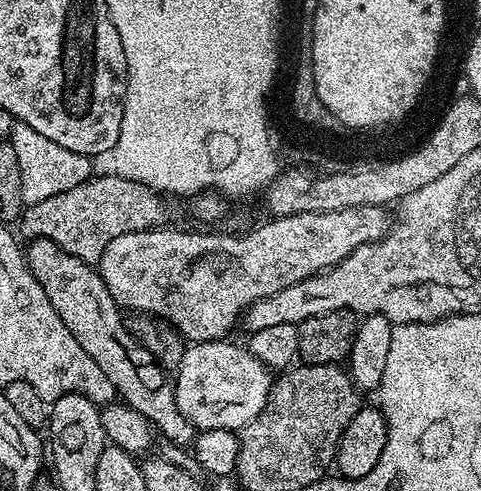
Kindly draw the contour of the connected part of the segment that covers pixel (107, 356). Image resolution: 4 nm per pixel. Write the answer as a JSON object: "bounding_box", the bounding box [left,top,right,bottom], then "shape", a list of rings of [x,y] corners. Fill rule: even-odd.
{"bounding_box":[24,238,196,448],"shape":[[[31,238],[28,244],[30,248],[27,246],[24,254],[32,277],[36,277],[40,289],[44,289],[44,297],[52,301],[52,309],[56,309],[60,321],[68,325],[68,333],[76,337],[84,353],[88,353],[88,357],[92,357],[92,361],[96,361],[108,376],[108,381],[112,381],[117,398],[136,409],[136,413],[148,417],[161,438],[189,448],[194,442],[196,428],[180,413],[174,388],[168,385],[167,372],[154,360],[152,353],[148,353],[148,349],[134,340],[134,334],[124,322],[123,312],[112,293],[108,293],[108,285],[104,285],[102,276],[91,264],[69,255],[56,241]]]}

